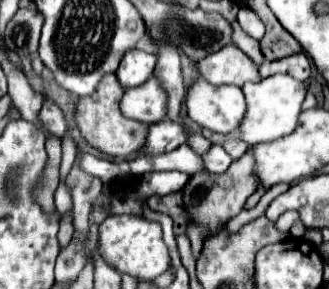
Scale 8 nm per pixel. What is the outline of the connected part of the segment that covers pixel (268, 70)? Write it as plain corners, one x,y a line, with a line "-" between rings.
298,52
298,54
290,56
290,58
264,62
259,66
258,70
262,79
267,78
270,74
276,74
276,72
284,72
284,74
290,74
290,76
294,76
298,80
306,80
310,76
310,62
302,52

